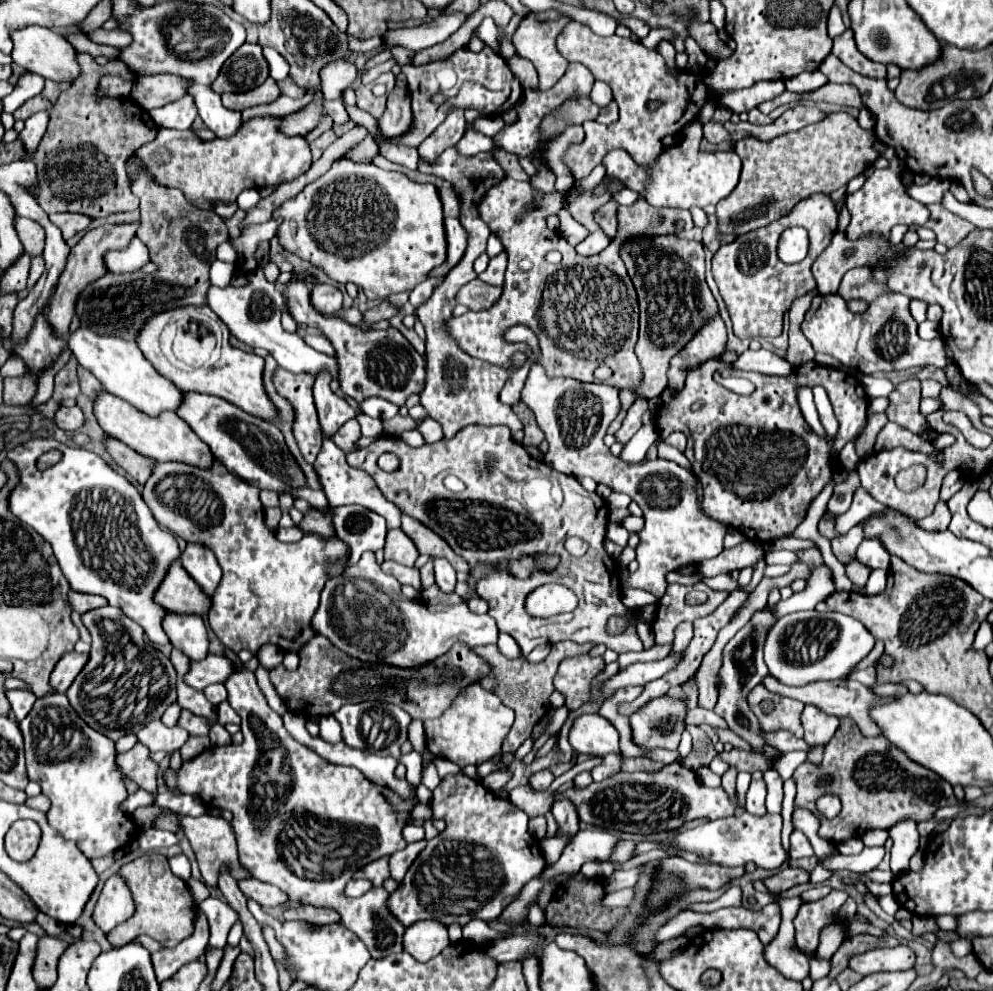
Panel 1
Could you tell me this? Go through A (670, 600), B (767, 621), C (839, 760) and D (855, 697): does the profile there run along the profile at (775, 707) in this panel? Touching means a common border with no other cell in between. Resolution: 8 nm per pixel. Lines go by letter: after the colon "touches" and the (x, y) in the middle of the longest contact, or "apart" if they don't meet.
A: apart
B: touches (751, 710)
C: apart
D: touches (782, 695)

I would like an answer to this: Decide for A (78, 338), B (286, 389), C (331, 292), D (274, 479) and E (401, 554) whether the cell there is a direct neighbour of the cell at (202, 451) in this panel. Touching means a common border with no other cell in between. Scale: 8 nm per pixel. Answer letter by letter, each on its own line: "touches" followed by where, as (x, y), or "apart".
A: touches (135, 406)
B: apart
C: apart
D: touches (195, 433)
E: apart

